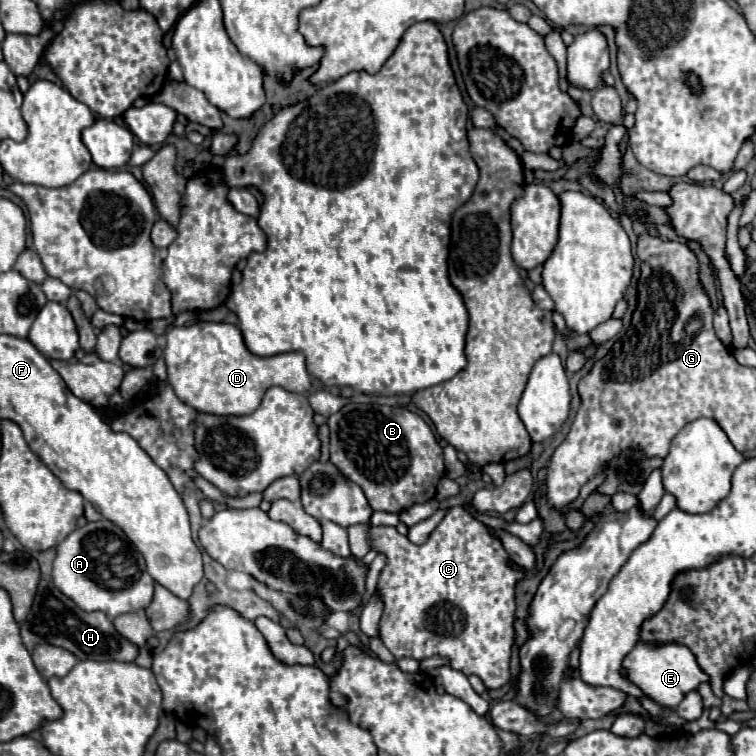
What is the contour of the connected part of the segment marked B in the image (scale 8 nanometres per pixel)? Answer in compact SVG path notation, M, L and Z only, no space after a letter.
M349 402L337 414L331 414L327 420L331 430L331 462L339 472L361 486L373 510L401 512L417 502L427 502L435 498L439 480L445 476L443 450L437 444L437 438L429 424L415 412L405 408L391 408L371 402Z

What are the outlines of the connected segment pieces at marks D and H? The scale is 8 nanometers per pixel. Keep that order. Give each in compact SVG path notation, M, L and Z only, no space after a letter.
M203 322L195 326L173 326L167 332L167 346L163 352L167 364L167 382L175 390L177 398L187 406L195 408L197 412L207 414L233 414L243 416L257 410L263 394L271 386L283 386L289 392L307 392L311 388L309 374L305 370L305 356L301 352L287 352L269 358L255 356L247 350L241 330L235 324L221 324L221 322Z
M41 580L35 596L35 604L27 620L21 624L21 638L27 650L33 650L37 644L53 644L69 650L79 660L121 660L133 662L141 650L141 646L123 638L113 622L101 612L85 612L73 600L65 598L51 580Z

